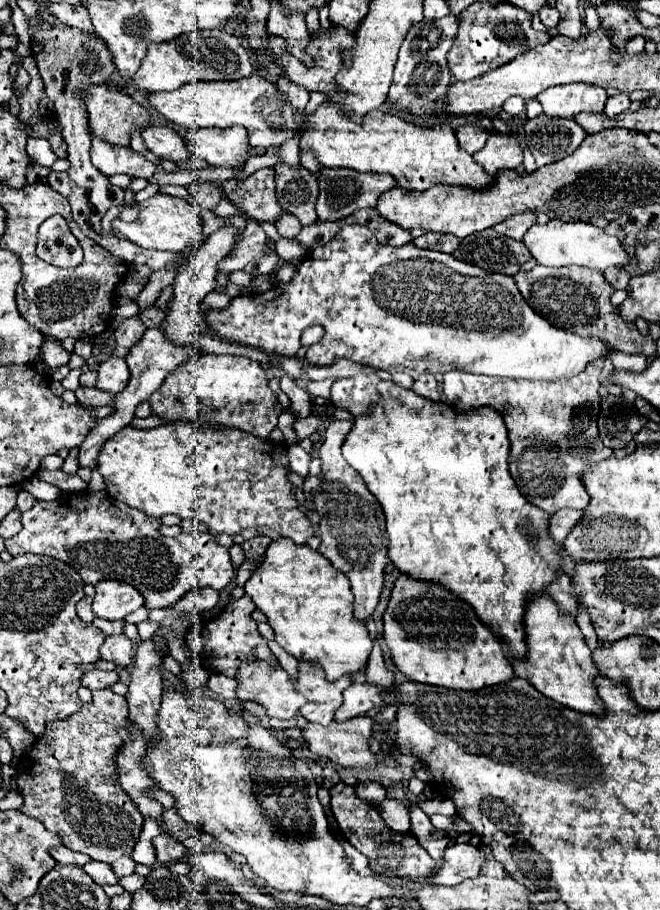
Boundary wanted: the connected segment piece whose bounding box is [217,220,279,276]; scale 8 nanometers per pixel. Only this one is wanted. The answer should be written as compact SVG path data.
M247 220L247 226L245 226L237 246L227 254L227 258L223 258L217 264L217 272L227 274L227 276L237 270L249 272L253 276L269 274L275 268L279 258L275 252L271 252L267 256L263 254L265 242L267 242L267 236L265 236L261 224L257 220Z

